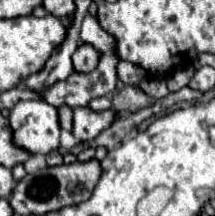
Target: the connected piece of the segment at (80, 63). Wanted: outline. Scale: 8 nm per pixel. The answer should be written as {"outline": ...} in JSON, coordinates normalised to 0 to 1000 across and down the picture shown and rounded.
{"outline":[[[386,199],[358,218],[358,236],[340,245],[340,301],[349,301],[349,329],[367,338],[414,338],[451,310],[460,292],[465,250],[433,208],[414,199]]]}

